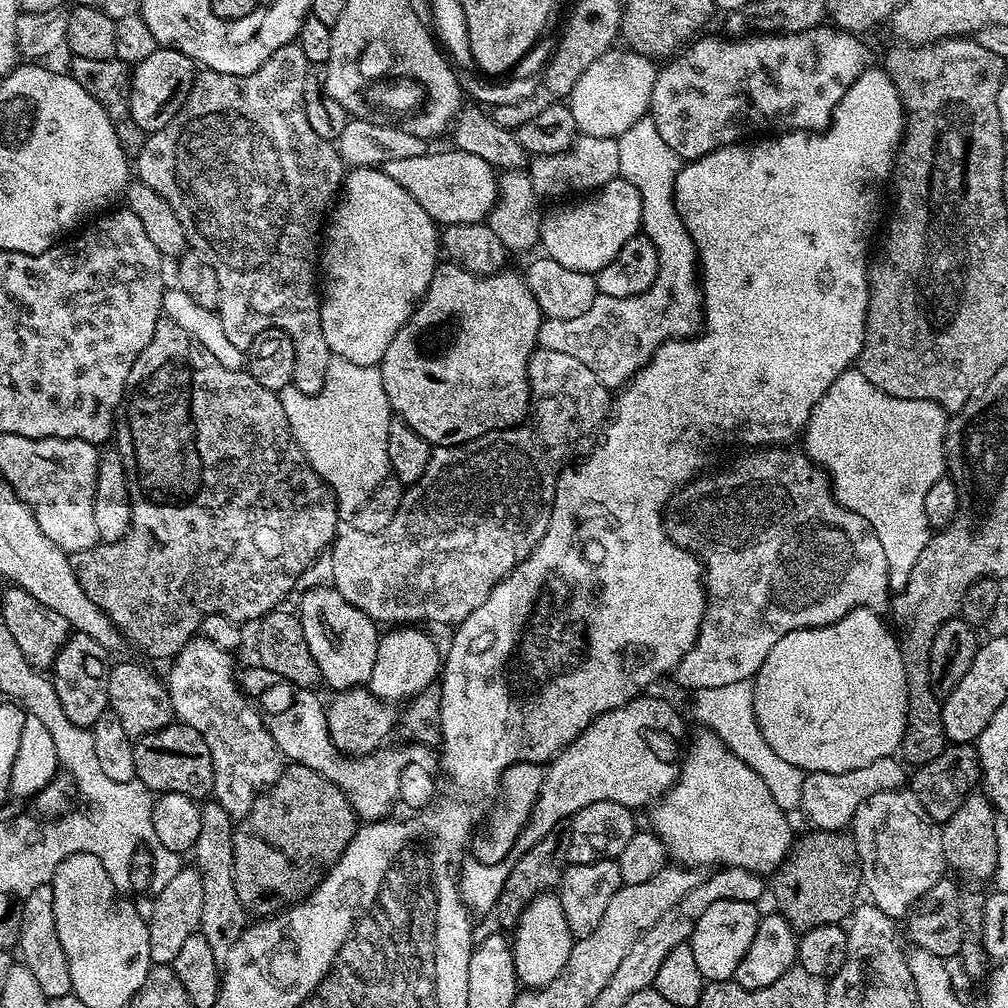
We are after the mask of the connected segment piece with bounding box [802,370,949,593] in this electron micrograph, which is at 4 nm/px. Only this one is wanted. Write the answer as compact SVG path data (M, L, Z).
M849 370L843 372L840 377L832 383L830 390L826 390L826 394L822 394L822 398L814 406L814 410L808 419L808 425L804 427L802 433L802 441L804 440L804 445L802 445L803 451L817 468L824 469L836 501L838 501L847 512L858 514L863 520L868 521L868 524L876 530L878 542L882 542L882 551L886 554L888 586L893 593L901 592L906 586L906 582L910 582L910 570L914 570L914 562L918 562L918 554L922 554L922 550L926 550L930 539L930 529L926 522L926 494L929 492L930 486L934 486L934 482L941 480L946 472L944 462L944 435L948 432L948 421L949 417L946 415L944 409L938 407L934 402L930 402L929 400L894 398L890 394L878 390L878 386L874 386L874 382L866 379L859 370Z

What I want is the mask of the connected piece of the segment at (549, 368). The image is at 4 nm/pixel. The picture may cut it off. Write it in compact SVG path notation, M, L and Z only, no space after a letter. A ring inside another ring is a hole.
M537 347L528 359L528 387L530 389L530 415L525 423L516 425L515 428L503 428L497 432L486 434L482 438L474 438L465 444L452 444L450 447L437 445L433 447L430 462L427 463L426 474L417 484L409 484L404 488L404 497L401 498L401 505L398 512L394 514L393 521L380 533L366 534L349 527L341 531L330 545L332 552L332 580L331 587L336 589L350 606L358 606L364 614L372 620L384 626L408 626L413 622L423 622L428 624L452 624L460 625L463 620L470 618L486 598L490 598L490 590L499 580L503 580L517 564L521 564L531 554L534 545L541 541L549 528L549 520L552 517L552 506L554 494L556 493L556 479L564 471L569 463L568 455L572 452L572 447L579 440L584 440L588 435L599 433L603 429L610 413L614 408L613 393L590 370L590 366L582 366L578 358L570 358L570 354L561 354L558 350L546 350Z

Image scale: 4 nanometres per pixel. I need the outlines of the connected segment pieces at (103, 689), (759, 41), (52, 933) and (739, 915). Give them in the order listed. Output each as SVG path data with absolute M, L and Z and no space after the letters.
M81 632L69 635L52 664L50 679L58 694L58 702L62 702L62 714L66 714L74 726L91 730L109 711L109 671L110 653L101 644Z
M832 26L724 40L703 36L657 71L652 91L654 126L684 162L741 143L751 132L783 134L827 128L846 90L870 64L863 39Z
M51 883L38 886L23 893L19 901L22 910L22 934L18 945L18 956L24 965L34 974L42 994L49 1000L69 995L72 990L70 982L70 962L66 962L66 950L62 950L62 941L58 938L58 926L54 918L54 890Z
M719 900L709 906L702 918L698 918L698 926L694 926L690 941L694 950L694 958L698 961L698 970L702 970L705 981L733 979L738 970L738 962L742 962L746 950L750 950L750 942L758 930L758 922L762 915L756 904L750 902L734 902Z

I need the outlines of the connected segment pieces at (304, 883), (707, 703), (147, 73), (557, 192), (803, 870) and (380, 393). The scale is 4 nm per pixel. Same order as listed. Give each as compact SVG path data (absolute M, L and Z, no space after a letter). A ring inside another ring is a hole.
M289 763L286 771L273 782L271 788L267 789L253 804L251 812L243 817L235 825L232 833L232 853L234 854L234 890L238 890L238 902L242 902L245 913L254 915L256 918L267 918L275 916L276 913L284 911L285 908L291 908L293 904L307 898L310 893L323 882L324 877L328 875L333 864L337 864L340 856L346 850L346 846L354 838L358 827L358 817L355 810L350 806L350 802L342 794L342 790L338 790L338 786L334 786L322 774L318 774L309 768L301 768L299 764Z
M752 680L742 682L730 682L730 686L710 686L709 688L695 689L696 696L696 716L701 720L703 727L707 731L713 732L721 742L723 742L733 754L742 758L762 782L770 789L770 794L774 802L785 812L792 814L800 808L802 802L802 784L805 773L800 771L798 766L790 766L790 762L785 762L774 750L770 750L770 742L762 738L760 727L754 714L754 690Z
M157 46L154 54L142 58L131 69L130 110L128 116L142 126L144 132L157 132L166 122L174 118L177 110L184 105L198 75L197 65L186 54L173 48Z
M577 135L575 142L566 151L535 157L527 169L527 174L532 179L537 197L540 198L545 198L544 196L568 198L573 194L594 192L606 186L606 182L620 176L617 137L598 138L597 136Z
M808 830L808 833L801 840L799 837L793 843L792 851L770 876L770 896L776 899L776 904L780 907L777 908L779 915L786 917L790 926L800 934L810 931L814 926L843 925L851 917L852 909L858 903L856 891L861 891L861 888L862 877L860 865L856 859L856 843L847 831Z
M334 358L318 394L307 396L289 386L279 397L292 436L304 451L304 457L331 488L341 517L349 518L390 476L386 438L394 413L386 398L386 386L382 386L379 367L358 366Z

